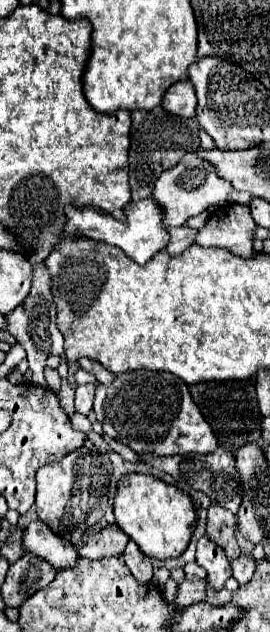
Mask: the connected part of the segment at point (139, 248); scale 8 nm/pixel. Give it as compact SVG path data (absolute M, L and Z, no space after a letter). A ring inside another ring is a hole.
M141 199L141 201L131 201L125 205L125 215L127 221L121 223L117 221L111 213L105 213L99 207L75 207L67 205L67 225L65 225L65 235L83 235L95 241L105 241L109 245L117 245L129 259L135 263L145 265L157 251L165 249L169 245L169 229L163 225L163 213L159 205L153 199Z

